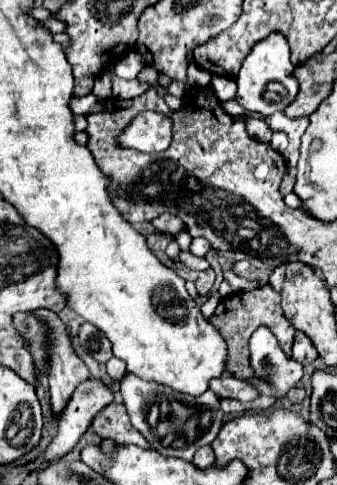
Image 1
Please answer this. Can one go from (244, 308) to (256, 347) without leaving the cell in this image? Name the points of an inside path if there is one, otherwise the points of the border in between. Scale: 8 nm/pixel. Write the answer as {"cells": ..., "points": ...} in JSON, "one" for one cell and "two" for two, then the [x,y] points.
{"cells":"two","points":[[250,340],[251,334],[258,329]]}

